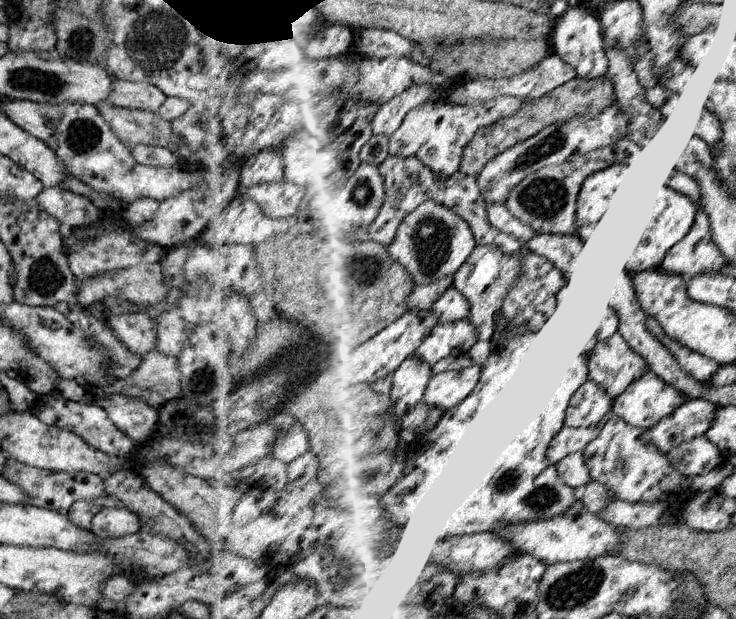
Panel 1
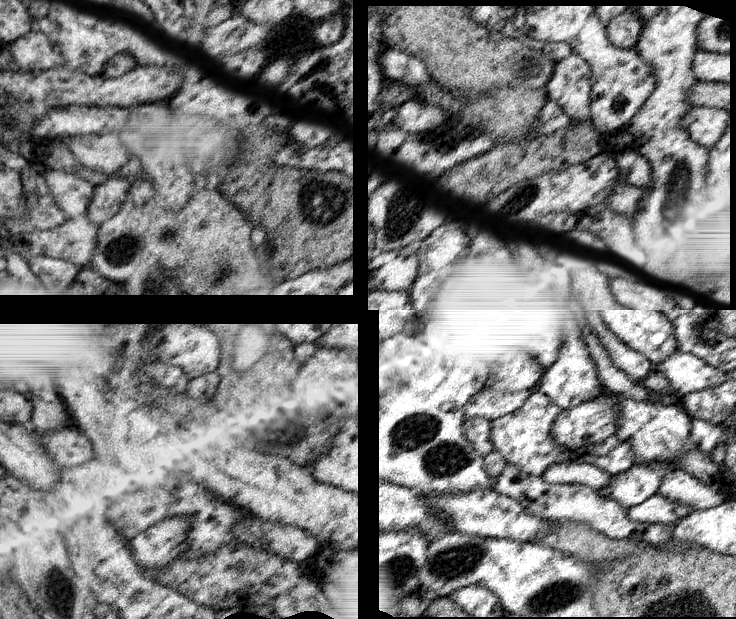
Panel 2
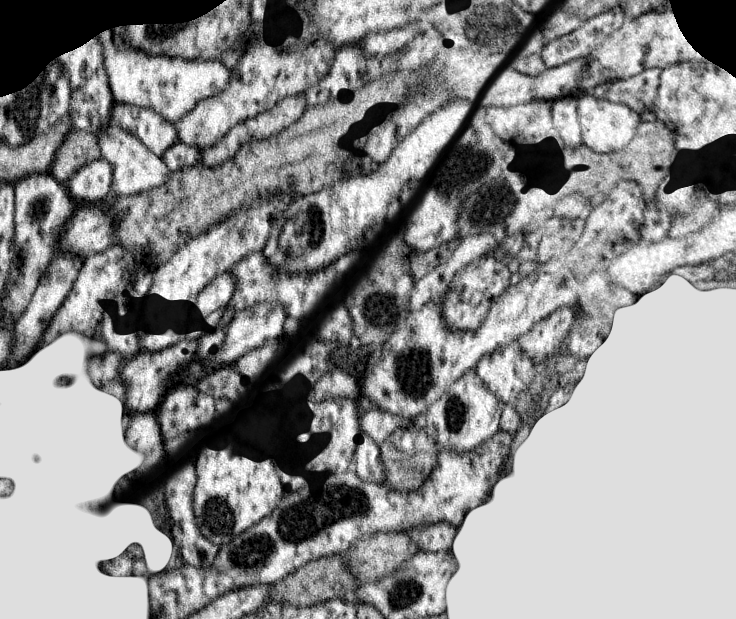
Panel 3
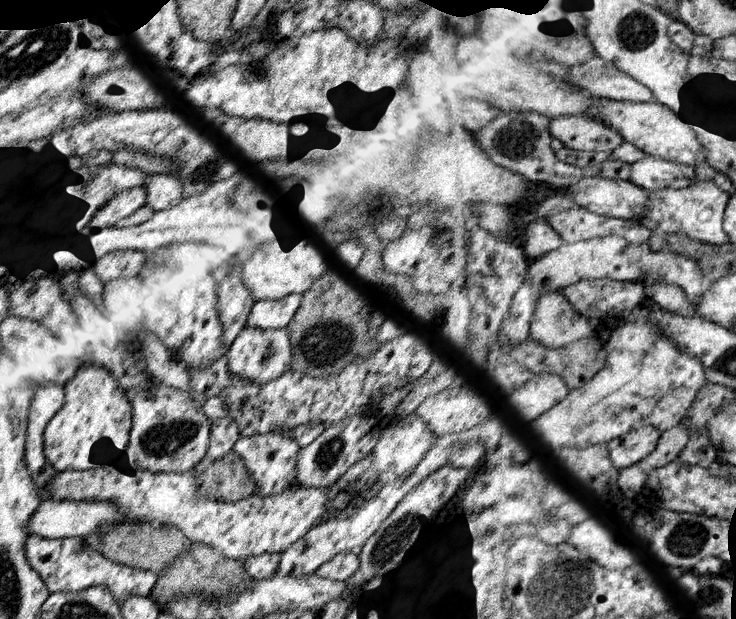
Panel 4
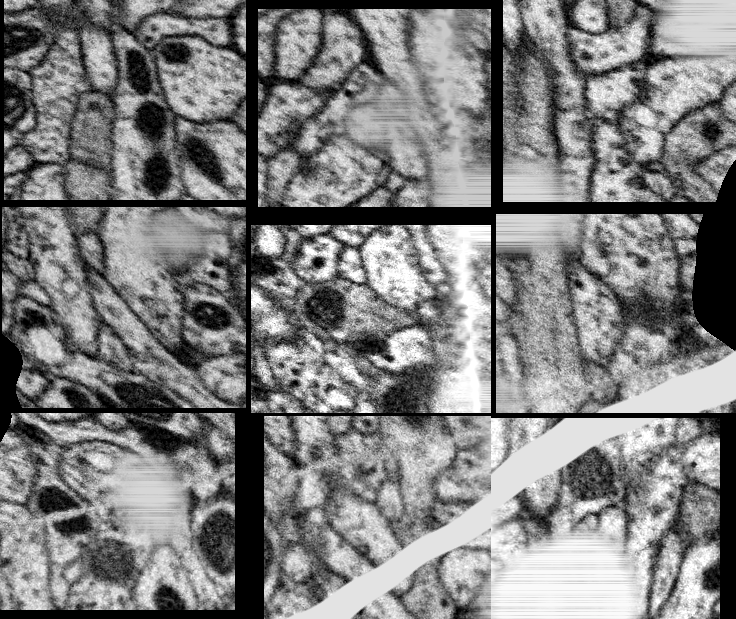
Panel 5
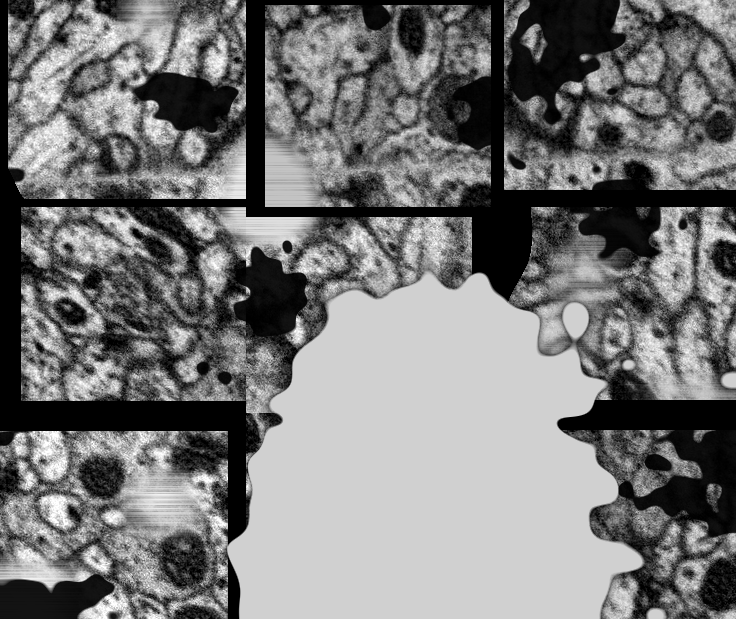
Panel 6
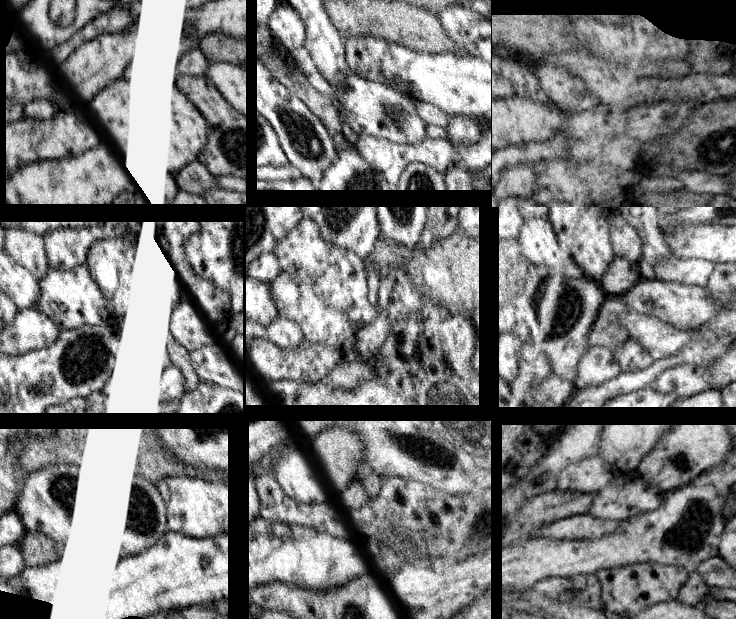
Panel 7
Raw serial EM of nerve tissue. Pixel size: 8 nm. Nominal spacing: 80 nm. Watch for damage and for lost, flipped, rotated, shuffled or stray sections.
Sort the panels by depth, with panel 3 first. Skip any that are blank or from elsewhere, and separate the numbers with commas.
3, 5, 4, 6, 2, 1, 7

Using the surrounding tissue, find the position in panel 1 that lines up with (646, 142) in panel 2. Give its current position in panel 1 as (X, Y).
(668, 77)

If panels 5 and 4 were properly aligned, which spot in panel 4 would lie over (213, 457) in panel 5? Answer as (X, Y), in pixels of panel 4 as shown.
(483, 466)

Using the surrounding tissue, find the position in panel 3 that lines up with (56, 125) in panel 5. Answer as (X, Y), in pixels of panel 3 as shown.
(334, 616)

